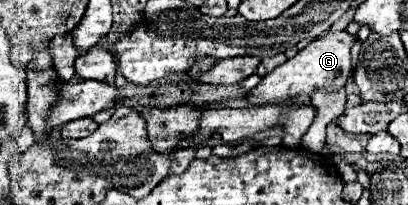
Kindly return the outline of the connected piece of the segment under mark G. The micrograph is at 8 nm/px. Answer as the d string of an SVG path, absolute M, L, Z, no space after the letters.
M339 31L339 33L323 33L321 37L313 39L305 49L301 49L295 57L287 59L283 65L275 67L267 73L261 83L249 91L251 105L267 105L267 103L289 103L293 97L303 95L309 97L313 89L339 89L345 85L349 71L351 71L351 47L357 43L357 37Z

